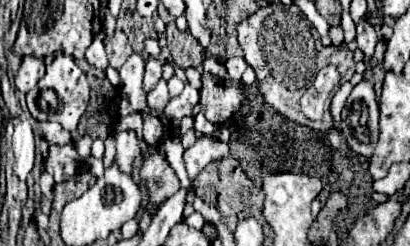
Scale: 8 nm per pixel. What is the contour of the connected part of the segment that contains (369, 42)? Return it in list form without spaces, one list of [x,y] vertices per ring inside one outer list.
[[[362,16],[362,18],[360,18],[360,22],[356,24],[356,30],[358,30],[358,36],[356,36],[358,48],[364,52],[364,62],[368,62],[370,54],[374,52],[376,42],[378,42],[376,30],[374,30],[374,26],[368,22],[368,16]]]

